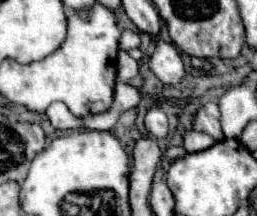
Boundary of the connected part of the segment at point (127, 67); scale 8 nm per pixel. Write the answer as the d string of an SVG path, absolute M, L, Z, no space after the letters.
M120 50L118 52L118 66L116 66L116 72L118 72L118 82L128 82L130 78L134 78L138 74L138 62L134 58L128 56L128 52Z

